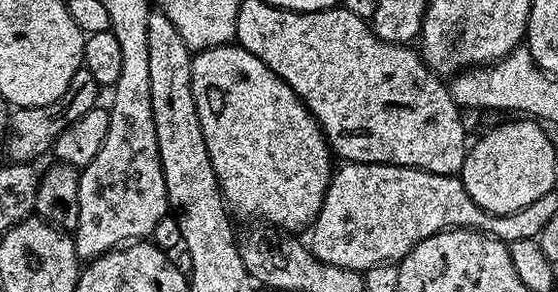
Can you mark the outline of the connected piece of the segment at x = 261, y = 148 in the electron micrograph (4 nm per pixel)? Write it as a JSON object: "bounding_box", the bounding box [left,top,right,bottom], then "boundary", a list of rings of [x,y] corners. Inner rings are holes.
{"bounding_box":[190,44,332,232],"boundary":[[[227,44],[211,50],[197,51],[190,64],[190,83],[192,84],[192,96],[196,100],[196,112],[200,116],[200,128],[204,132],[204,144],[208,148],[208,156],[212,160],[212,168],[216,172],[218,186],[222,190],[222,197],[228,203],[229,209],[235,215],[238,213],[250,218],[246,220],[257,220],[262,224],[278,226],[287,232],[302,229],[305,231],[320,212],[320,208],[324,204],[326,189],[330,187],[332,151],[330,145],[326,143],[326,136],[323,134],[321,126],[318,125],[318,121],[314,119],[309,108],[299,98],[298,93],[283,78],[276,76],[276,72],[272,72],[272,68],[268,68],[268,64],[264,64],[256,56],[252,56],[252,52],[248,52],[243,46],[237,44]]]}

